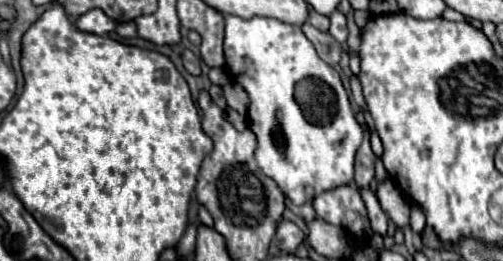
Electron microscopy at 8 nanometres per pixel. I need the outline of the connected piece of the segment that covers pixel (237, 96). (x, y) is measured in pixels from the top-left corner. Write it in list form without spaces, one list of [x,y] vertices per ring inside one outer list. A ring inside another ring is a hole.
[[[228,82],[224,86],[224,98],[228,102],[230,108],[234,108],[238,114],[246,116],[246,110],[248,110],[248,94],[244,92],[244,88],[236,82]]]

